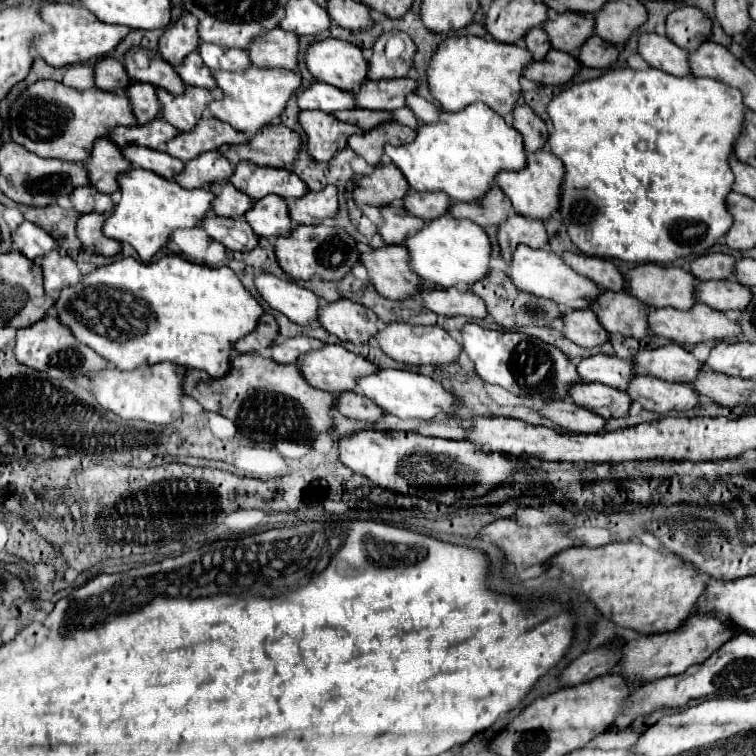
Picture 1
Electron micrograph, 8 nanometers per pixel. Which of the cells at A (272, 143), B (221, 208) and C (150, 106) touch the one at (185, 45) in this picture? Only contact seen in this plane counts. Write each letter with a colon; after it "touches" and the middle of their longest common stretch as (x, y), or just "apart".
A: apart
B: apart
C: apart

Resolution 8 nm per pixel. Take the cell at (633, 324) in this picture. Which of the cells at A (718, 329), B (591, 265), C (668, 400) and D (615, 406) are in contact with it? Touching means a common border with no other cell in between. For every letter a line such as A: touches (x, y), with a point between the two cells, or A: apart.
A: touches (647, 321)
B: touches (611, 290)
C: apart
D: apart

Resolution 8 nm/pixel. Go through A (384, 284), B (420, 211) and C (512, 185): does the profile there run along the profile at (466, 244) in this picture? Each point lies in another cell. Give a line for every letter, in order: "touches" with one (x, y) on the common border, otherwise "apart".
A: touches (408, 262)
B: touches (435, 217)
C: apart

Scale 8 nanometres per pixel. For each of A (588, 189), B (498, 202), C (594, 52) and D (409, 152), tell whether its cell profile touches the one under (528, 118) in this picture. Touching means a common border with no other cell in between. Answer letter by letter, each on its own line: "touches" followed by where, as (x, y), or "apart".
A: touches (548, 134)
B: apart
C: apart
D: touches (521, 136)

